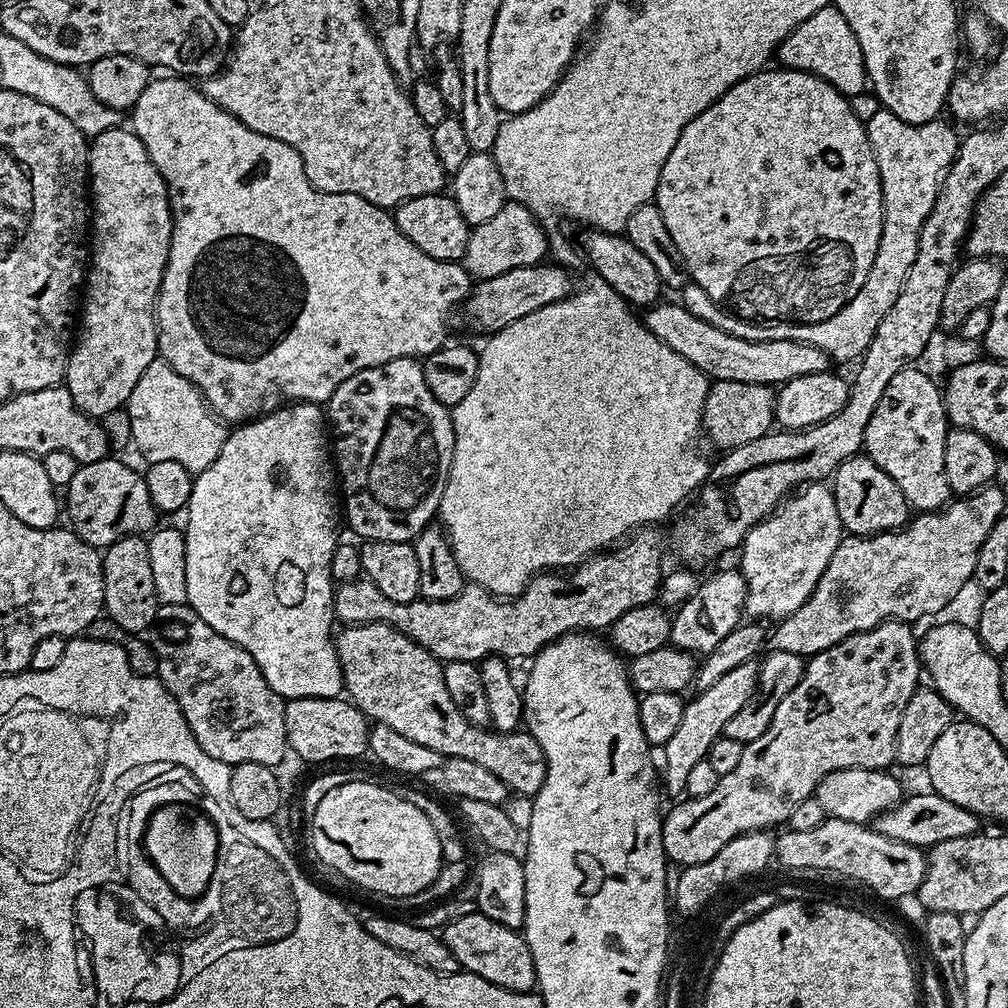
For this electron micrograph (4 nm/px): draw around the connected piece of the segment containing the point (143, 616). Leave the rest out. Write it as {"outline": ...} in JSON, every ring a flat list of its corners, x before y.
{"outline":[[123,536,103,549,104,612,124,632,147,633,161,604,155,596,153,571,150,570,148,540,144,536]]}

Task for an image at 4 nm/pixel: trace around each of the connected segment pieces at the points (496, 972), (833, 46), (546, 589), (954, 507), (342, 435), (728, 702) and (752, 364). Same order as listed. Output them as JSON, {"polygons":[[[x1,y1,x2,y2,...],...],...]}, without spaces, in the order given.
{"polygons":[[[478,910,447,924,442,929,442,935,463,971,478,974,478,978,486,978,486,982,511,992,531,992,537,987,536,967,530,946,517,929,502,926]],[[835,6,818,10,818,14,810,14,806,22,802,22,792,31,776,50,775,59,783,67,793,68,806,74,814,74,843,96,851,97,862,94,869,87,866,62,862,58,862,46,858,46,858,38,854,38,854,30,850,30,850,22,842,18]],[[652,526,645,527,617,543,611,550,595,553,571,570,544,570,532,577,527,588,515,598,493,596,491,591,472,582,449,600,418,599,414,602,390,602,386,594,363,578,341,584,334,592,334,616,341,625,349,624,389,624,406,634,418,646,422,646,431,656,441,662,450,660,470,660,479,662,487,656,502,656,509,662,523,656,535,658,548,644,553,644,571,632,599,633,599,628,611,629,612,623,626,610,634,606,653,603,662,592,660,576,660,536]],[[985,486,967,498,956,498,946,510,917,515,903,530,878,532,867,536,848,534,843,537,830,558,830,566,822,574,812,597,787,619,771,629,770,644,777,652,789,652,805,658,830,650,838,642,848,640,855,632,869,632,883,620,917,622,923,616,936,616,967,584,976,569,982,546,994,526,1005,515,1004,492,997,486]],[[394,358,394,362,386,362,382,366,374,366,370,370,358,370,334,394,326,405,326,416,329,421,336,423,334,428,334,467,338,473,338,484,342,489,342,512,348,515,348,524,364,540,385,540,386,542,412,542,427,524,437,519,444,487,448,481,448,471,452,465,454,454,454,426,452,412,430,394,430,386,426,386,424,365,416,358]],[[749,662,738,666,735,670,730,670,730,674,724,674,718,682,714,682,714,686,699,691,699,695,694,700,689,699,685,703,682,723,679,724,676,733,670,737,670,742,662,745,662,752,664,752,664,768,662,764,663,787,665,784,672,792,678,792,678,794,684,792,686,778,689,776,690,770,693,769,697,762,702,762,706,759,709,750,714,746,714,742,724,735,726,722,730,722,730,718,734,718,734,714,738,714,738,710,742,710,742,706,746,706,746,702,750,702,750,698,756,693,757,679,757,665]],[[657,302,643,313,645,329,654,334,658,342,670,346,674,354,682,354,682,358,686,358,686,362,690,362,709,381,729,380,783,386,808,374,829,371,830,357,818,346,783,338,738,338,734,334,726,334,726,330,718,330,718,326,710,326,710,322,702,322,702,318,694,318,694,314,690,314,690,310,686,310,679,302,664,303]]]}

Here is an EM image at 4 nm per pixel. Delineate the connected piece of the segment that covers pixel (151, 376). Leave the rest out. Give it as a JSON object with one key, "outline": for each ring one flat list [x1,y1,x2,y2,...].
{"outline":[[159,358,138,378,126,407,130,414,133,447,138,448,147,463,178,461,182,462,182,466,186,466,190,473,201,472,218,456,228,433,227,427,213,414,197,388]]}

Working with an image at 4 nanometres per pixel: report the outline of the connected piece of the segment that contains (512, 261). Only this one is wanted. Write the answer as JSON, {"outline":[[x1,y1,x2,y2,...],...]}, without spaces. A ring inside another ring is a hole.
{"outline":[[505,202,494,218,475,225,469,231,462,261,464,269,473,281,479,282,486,278,498,278,498,274,506,274,506,270,518,270,518,266,534,266,550,252,549,237,544,235,545,229,529,208,515,202]]}

